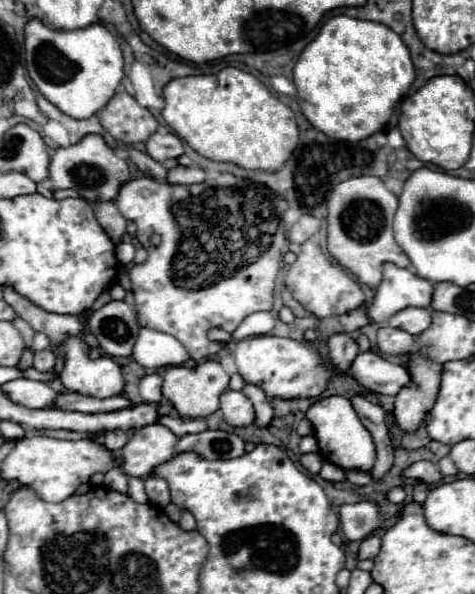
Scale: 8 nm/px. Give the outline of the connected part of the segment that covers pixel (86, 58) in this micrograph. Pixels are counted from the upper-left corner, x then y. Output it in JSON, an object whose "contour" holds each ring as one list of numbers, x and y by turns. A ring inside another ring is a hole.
{"contour":[[39,18,25,24,27,72,39,92,71,118,91,118,113,98,123,80,123,56,117,38,103,26,91,24,79,30,53,30]]}

